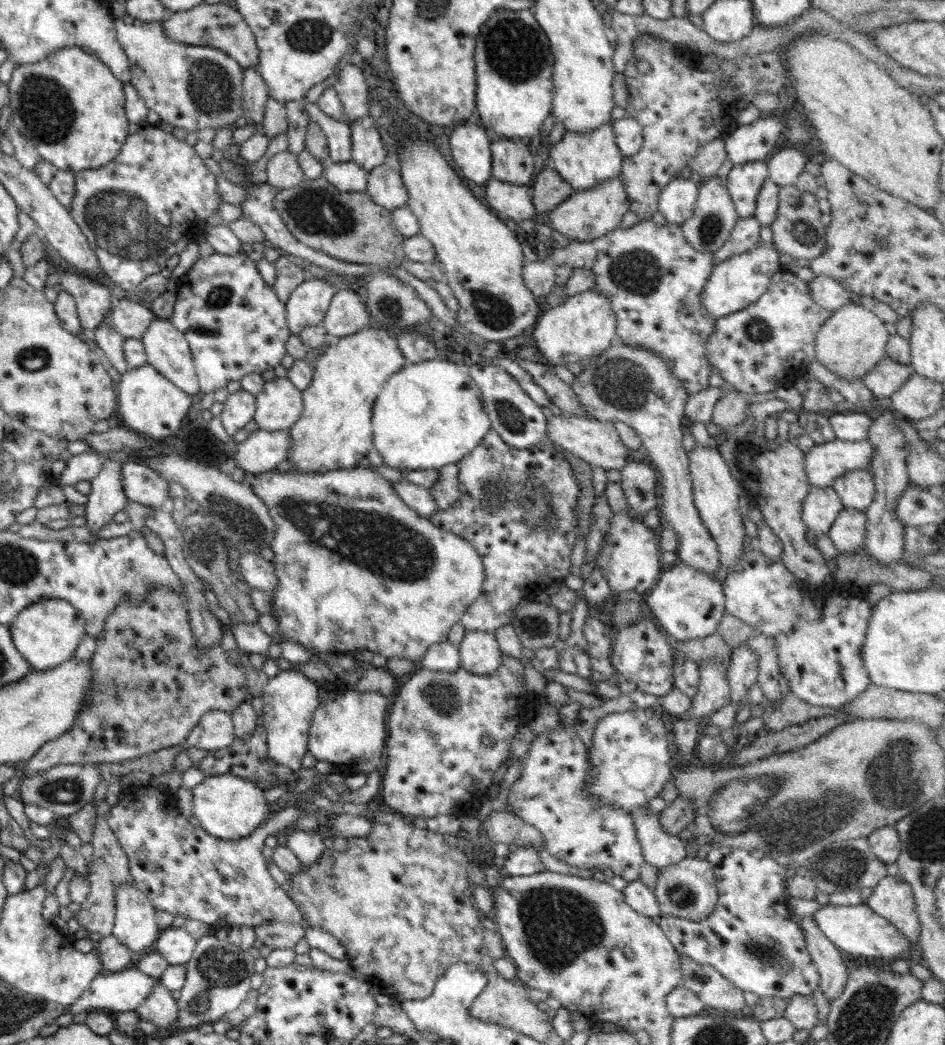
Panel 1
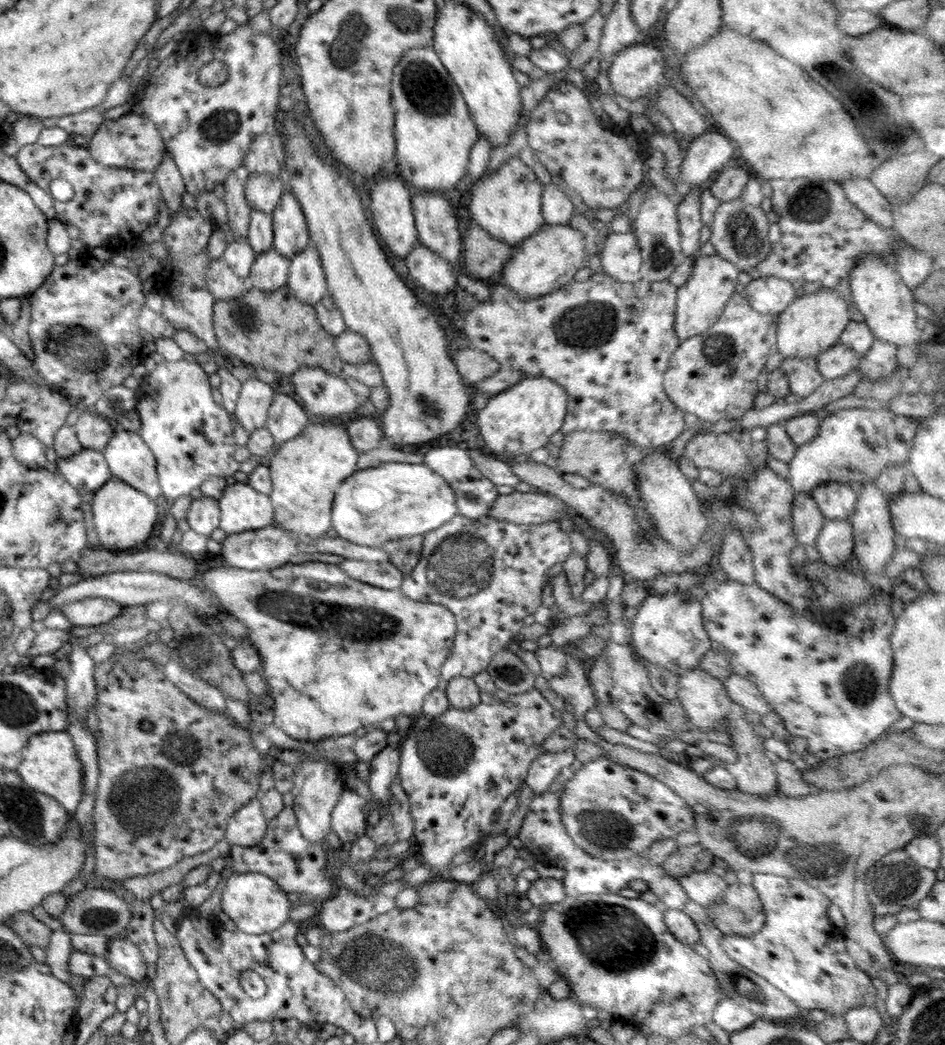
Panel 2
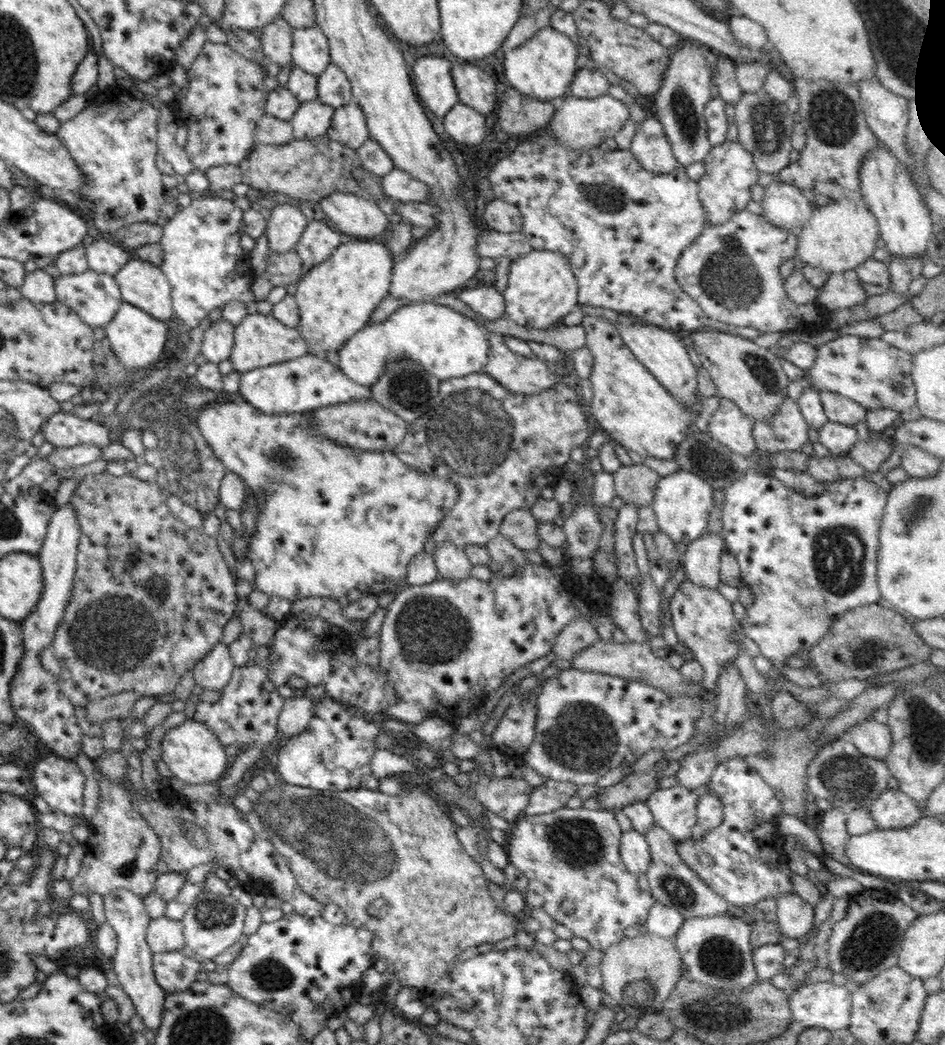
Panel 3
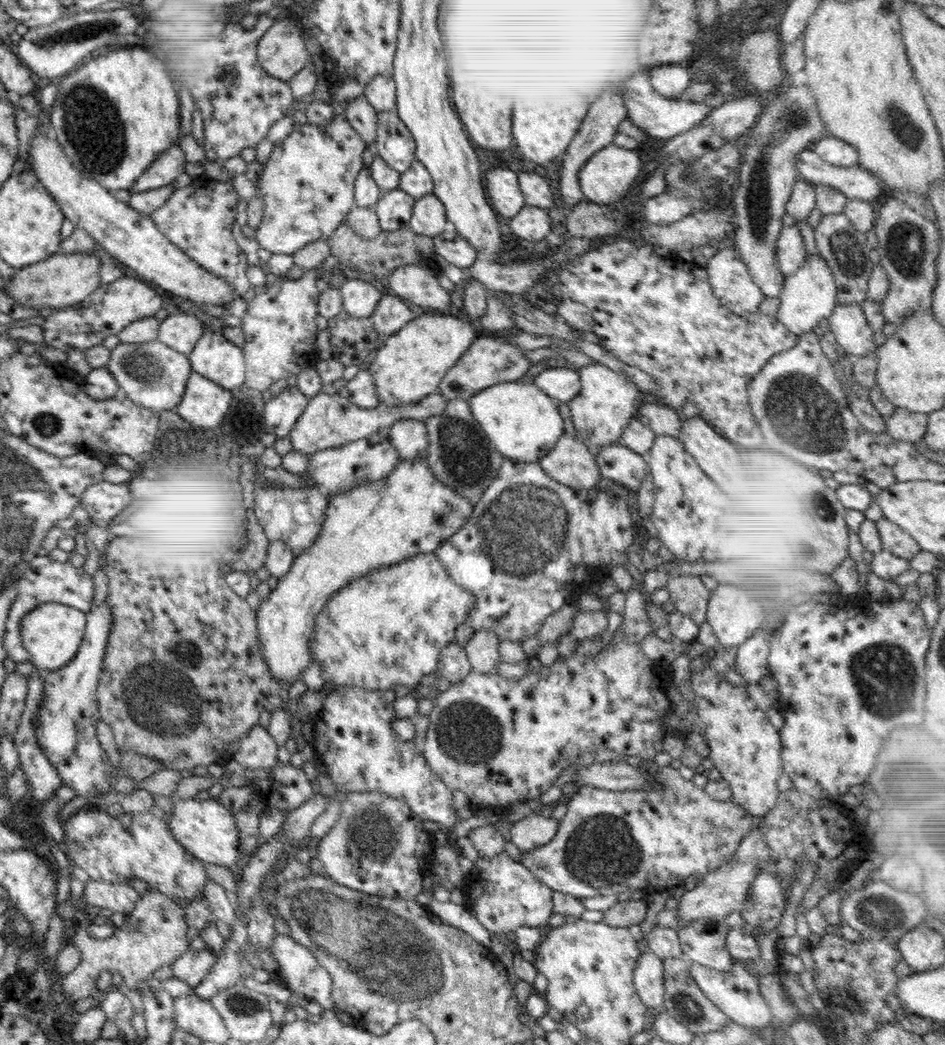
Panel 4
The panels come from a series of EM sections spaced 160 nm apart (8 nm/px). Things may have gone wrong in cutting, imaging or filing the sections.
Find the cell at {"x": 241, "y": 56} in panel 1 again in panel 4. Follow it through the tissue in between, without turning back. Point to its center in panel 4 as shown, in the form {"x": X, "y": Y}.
{"x": 281, "y": 51}

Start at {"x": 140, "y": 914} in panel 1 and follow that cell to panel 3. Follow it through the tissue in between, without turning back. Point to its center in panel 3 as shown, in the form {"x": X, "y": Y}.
{"x": 133, "y": 962}

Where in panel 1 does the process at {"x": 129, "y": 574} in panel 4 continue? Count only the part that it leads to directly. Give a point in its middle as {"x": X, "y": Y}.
{"x": 151, "y": 685}

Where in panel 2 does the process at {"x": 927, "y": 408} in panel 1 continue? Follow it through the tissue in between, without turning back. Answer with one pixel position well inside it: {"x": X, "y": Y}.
{"x": 881, "y": 360}

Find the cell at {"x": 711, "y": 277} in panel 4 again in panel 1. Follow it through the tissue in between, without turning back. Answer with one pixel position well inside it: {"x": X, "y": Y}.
{"x": 677, "y": 203}

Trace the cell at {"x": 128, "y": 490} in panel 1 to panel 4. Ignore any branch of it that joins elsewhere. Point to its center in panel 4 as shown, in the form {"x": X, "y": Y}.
{"x": 106, "y": 500}

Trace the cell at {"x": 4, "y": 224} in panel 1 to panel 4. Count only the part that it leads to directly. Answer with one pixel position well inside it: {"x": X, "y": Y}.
{"x": 27, "y": 222}

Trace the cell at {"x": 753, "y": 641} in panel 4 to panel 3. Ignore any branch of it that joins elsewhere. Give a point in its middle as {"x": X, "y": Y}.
{"x": 703, "y": 557}

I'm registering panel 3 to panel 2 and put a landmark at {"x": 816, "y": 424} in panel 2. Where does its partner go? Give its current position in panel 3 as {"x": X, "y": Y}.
{"x": 826, "y": 347}

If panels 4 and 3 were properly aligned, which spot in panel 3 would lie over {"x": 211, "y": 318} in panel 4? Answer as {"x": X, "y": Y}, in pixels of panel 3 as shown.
{"x": 138, "y": 235}

